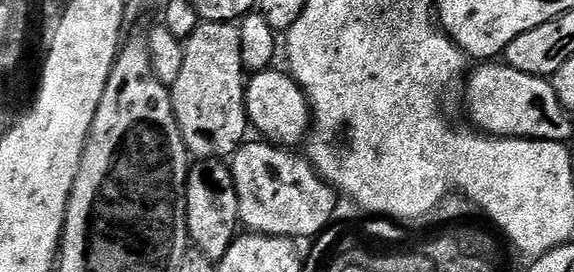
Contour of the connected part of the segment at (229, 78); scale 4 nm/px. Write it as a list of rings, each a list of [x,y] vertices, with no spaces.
[[[219,21],[197,24],[188,34],[182,45],[180,54],[180,70],[170,83],[172,89],[172,117],[176,120],[176,129],[184,140],[184,149],[192,157],[200,161],[208,161],[211,157],[231,158],[241,144],[240,121],[242,125],[242,105],[238,100],[236,76],[242,73],[238,37],[233,26]]]

